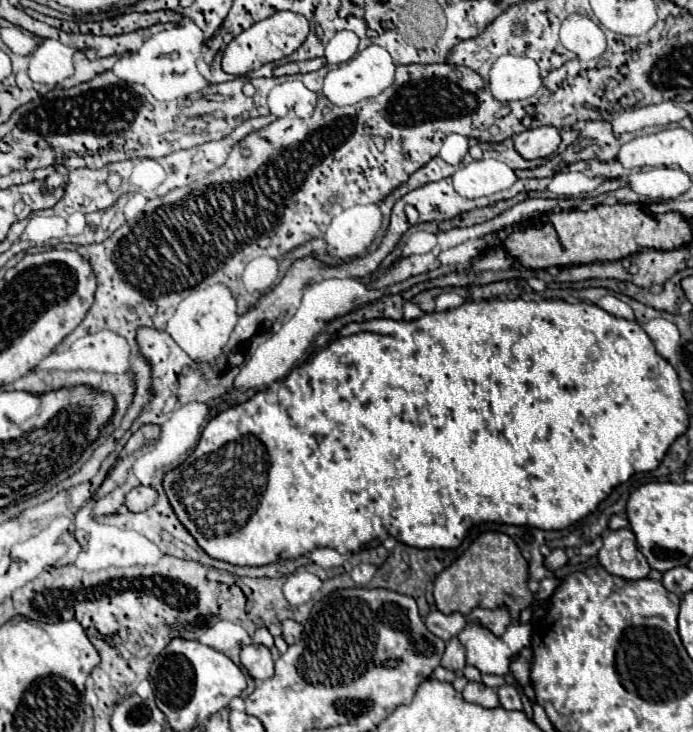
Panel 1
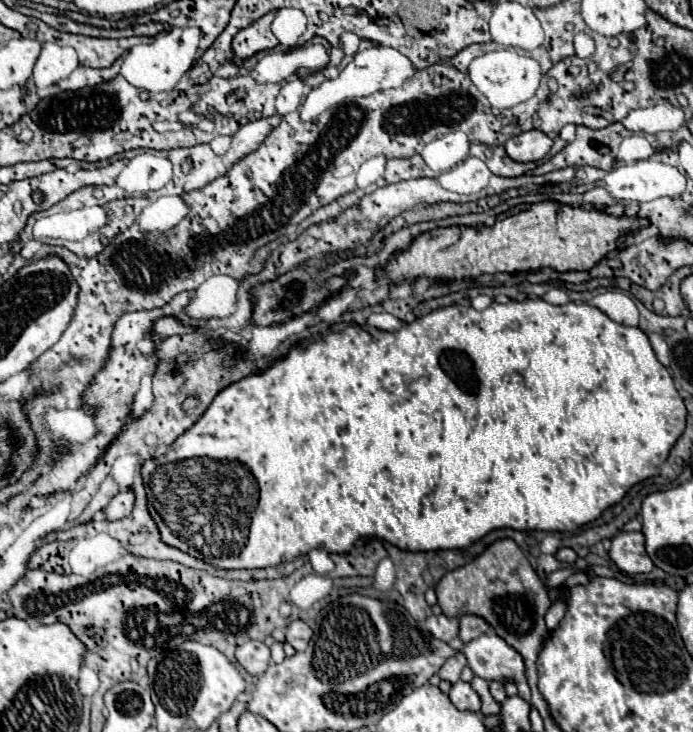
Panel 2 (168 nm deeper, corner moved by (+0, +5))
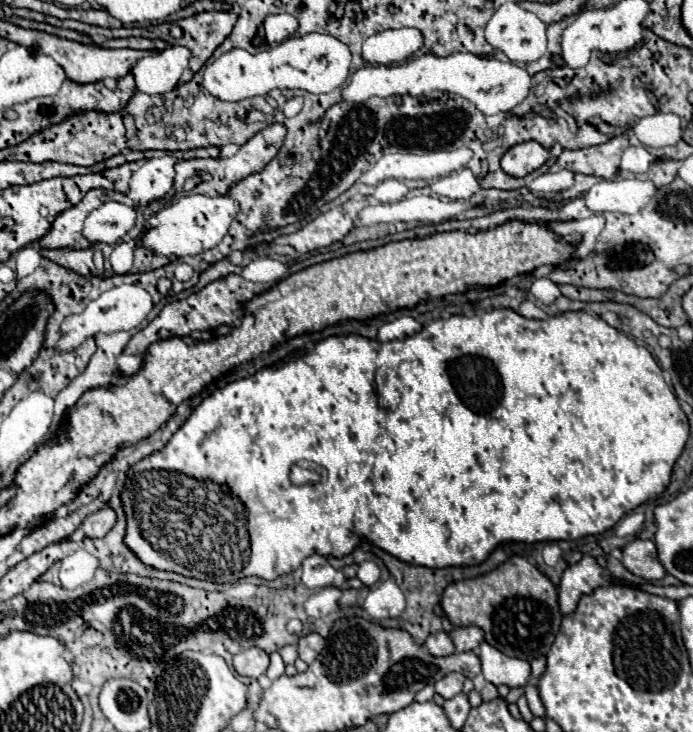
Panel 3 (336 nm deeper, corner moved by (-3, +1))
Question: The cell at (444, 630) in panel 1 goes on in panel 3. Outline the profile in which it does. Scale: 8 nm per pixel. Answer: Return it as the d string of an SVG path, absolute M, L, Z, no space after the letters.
M446 632L430 634L428 640L424 642L424 646L432 656L450 656L450 654L454 654L454 644L452 644L452 640Z

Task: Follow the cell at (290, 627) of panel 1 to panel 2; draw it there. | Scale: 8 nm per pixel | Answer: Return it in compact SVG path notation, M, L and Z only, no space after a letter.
M293 620L289 626L287 626L287 642L295 648L295 650L305 650L313 632L311 628L303 622L303 620Z

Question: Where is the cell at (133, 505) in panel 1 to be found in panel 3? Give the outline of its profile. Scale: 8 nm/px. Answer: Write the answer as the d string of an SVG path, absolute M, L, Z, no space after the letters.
M102 508L100 512L90 514L88 518L84 518L84 522L80 524L80 528L82 528L82 532L84 532L88 538L100 538L100 536L104 536L104 534L112 528L114 522L116 522L114 510Z

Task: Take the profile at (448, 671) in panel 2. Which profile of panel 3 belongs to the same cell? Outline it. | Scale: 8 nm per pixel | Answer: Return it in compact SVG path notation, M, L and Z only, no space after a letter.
M452 672L452 674L446 674L442 680L438 680L434 684L434 690L436 694L440 694L442 698L452 698L456 694L462 692L462 684L464 684L464 674L460 672Z

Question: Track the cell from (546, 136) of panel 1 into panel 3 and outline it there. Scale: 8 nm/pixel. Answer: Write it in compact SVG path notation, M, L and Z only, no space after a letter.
M522 142L512 146L502 156L500 166L508 176L522 178L540 168L546 160L548 160L548 150L544 146L540 146L538 142Z

